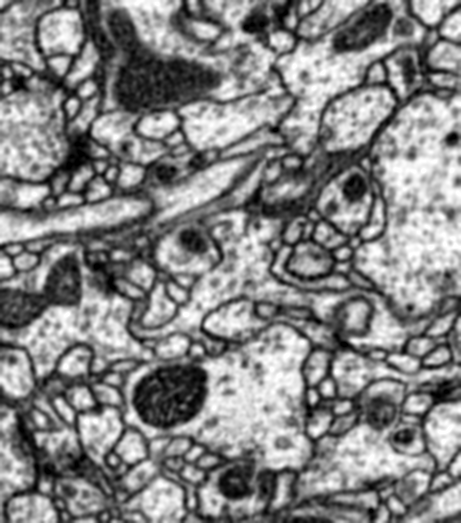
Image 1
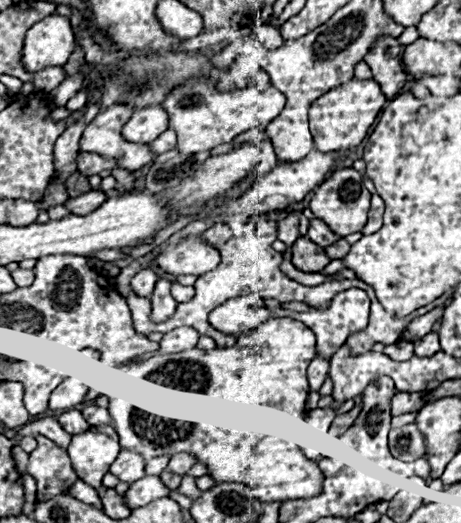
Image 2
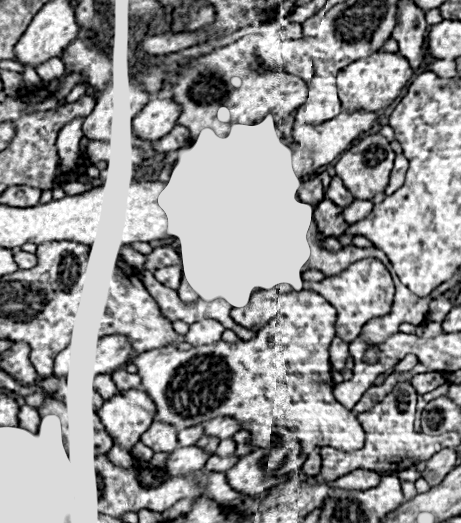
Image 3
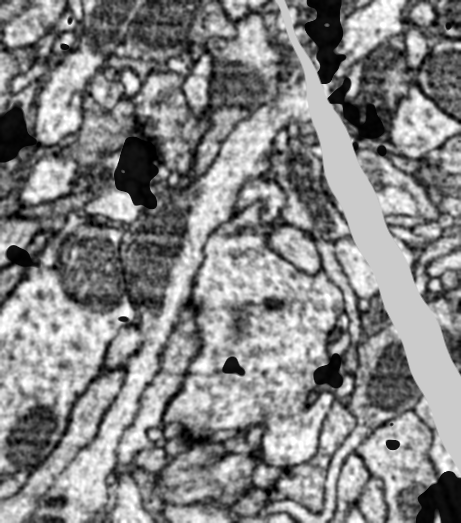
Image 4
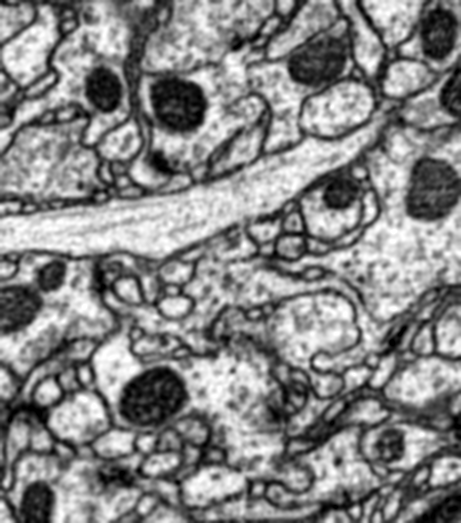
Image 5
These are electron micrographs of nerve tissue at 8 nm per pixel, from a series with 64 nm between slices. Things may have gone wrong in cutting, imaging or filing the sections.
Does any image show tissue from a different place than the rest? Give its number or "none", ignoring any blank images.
4

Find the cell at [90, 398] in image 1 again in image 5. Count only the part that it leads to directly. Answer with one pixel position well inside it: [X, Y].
[48, 391]

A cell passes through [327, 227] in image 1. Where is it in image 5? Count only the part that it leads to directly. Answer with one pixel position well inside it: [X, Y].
[293, 224]

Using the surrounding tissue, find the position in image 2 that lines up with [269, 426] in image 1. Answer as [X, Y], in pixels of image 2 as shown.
[265, 449]

